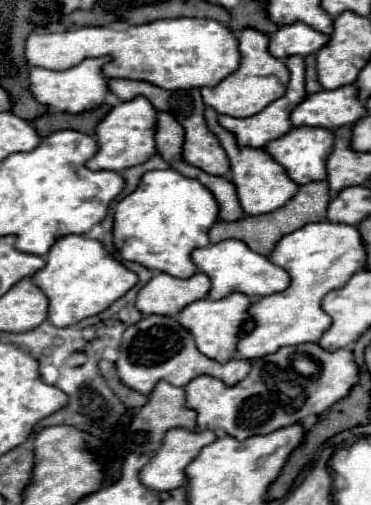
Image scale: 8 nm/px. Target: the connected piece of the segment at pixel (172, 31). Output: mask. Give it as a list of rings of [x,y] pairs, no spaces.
[[[181,17],[181,19],[161,19],[145,25],[133,25],[127,31],[115,31],[113,27],[71,27],[63,28],[60,24],[51,24],[39,31],[33,31],[25,43],[25,57],[31,65],[37,67],[47,67],[47,69],[69,69],[79,65],[83,59],[89,57],[103,57],[111,55],[113,61],[103,67],[105,77],[125,77],[125,79],[139,79],[153,83],[163,89],[191,89],[191,87],[215,87],[219,85],[227,75],[231,75],[241,61],[239,53],[239,43],[233,31],[215,21],[215,19],[191,19],[191,17]]]

